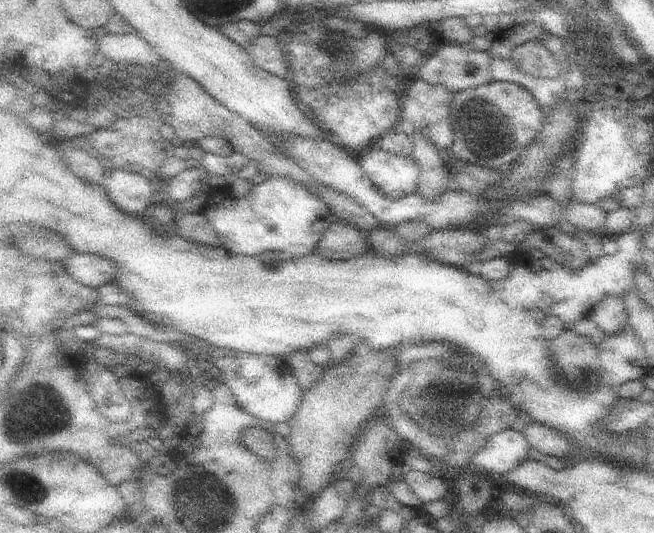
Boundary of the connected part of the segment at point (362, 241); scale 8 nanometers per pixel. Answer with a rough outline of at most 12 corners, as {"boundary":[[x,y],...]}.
{"boundary":[[330,224],[316,253],[333,260],[366,255],[363,233]]}

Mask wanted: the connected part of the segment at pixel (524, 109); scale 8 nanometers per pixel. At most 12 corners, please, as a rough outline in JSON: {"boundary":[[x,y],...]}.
{"boundary":[[509,81],[455,94],[456,157],[522,158],[547,110]]}

